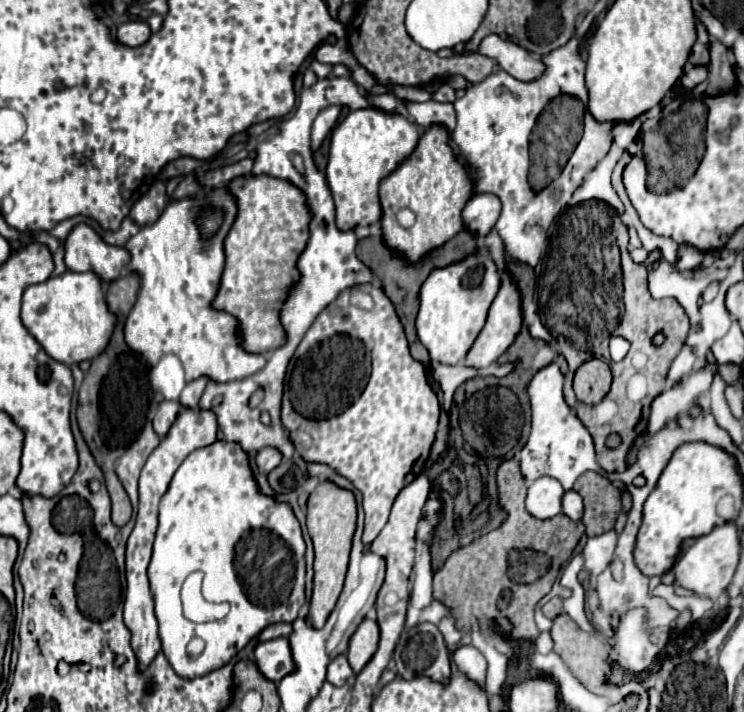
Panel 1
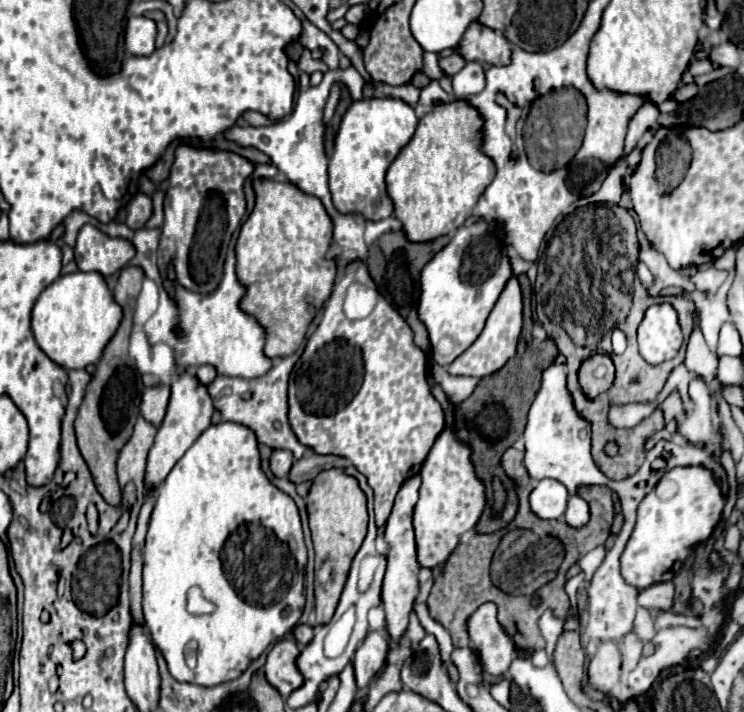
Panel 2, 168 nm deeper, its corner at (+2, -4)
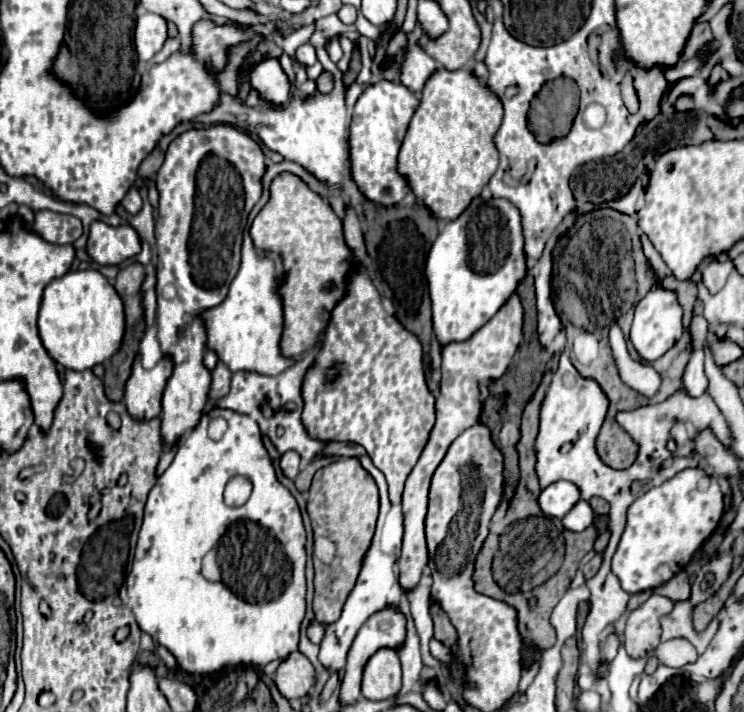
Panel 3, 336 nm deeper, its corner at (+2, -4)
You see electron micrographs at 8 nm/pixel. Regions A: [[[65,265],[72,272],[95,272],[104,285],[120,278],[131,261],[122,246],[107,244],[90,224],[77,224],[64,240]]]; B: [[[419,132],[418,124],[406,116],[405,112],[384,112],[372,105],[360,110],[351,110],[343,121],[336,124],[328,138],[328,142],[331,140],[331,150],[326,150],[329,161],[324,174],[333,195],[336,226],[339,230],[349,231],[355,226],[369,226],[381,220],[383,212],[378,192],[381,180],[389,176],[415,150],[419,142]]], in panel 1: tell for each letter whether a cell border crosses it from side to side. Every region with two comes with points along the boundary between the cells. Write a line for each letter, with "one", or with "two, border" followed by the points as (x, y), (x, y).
A: one
B: one

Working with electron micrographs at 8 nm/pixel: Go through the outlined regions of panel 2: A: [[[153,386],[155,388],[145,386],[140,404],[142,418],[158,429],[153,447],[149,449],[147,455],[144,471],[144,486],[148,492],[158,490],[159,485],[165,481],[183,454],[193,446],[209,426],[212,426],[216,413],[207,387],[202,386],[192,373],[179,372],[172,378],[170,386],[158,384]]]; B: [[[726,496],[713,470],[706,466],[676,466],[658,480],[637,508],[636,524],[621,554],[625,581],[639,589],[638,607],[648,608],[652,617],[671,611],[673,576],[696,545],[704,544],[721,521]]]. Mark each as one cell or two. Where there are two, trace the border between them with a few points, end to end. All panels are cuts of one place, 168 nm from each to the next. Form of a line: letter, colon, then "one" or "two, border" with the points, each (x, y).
A: two, border (170, 386), (168, 406), (158, 429)
B: two, border (671, 581), (656, 581), (640, 590)

